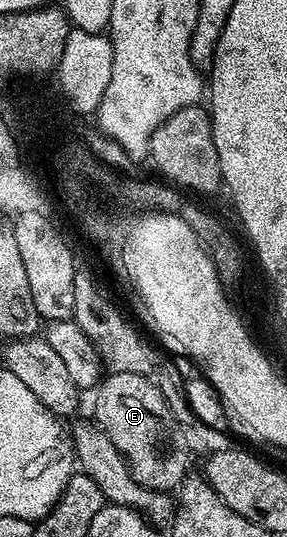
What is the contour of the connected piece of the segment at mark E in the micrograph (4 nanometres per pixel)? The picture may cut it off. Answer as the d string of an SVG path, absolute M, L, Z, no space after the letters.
M115 372L99 383L96 395L93 423L120 450L132 470L132 478L154 492L170 494L181 489L191 471L190 440L186 437L187 429L168 410L157 383L150 376Z

